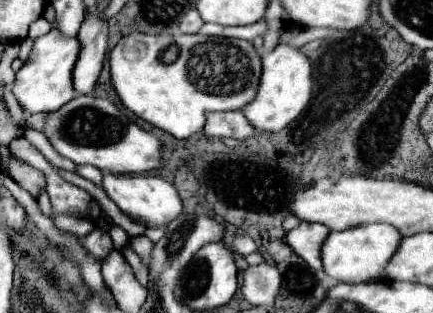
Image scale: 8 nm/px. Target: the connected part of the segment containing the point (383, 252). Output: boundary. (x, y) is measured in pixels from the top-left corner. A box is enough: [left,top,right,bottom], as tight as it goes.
[321,225,401,283]

